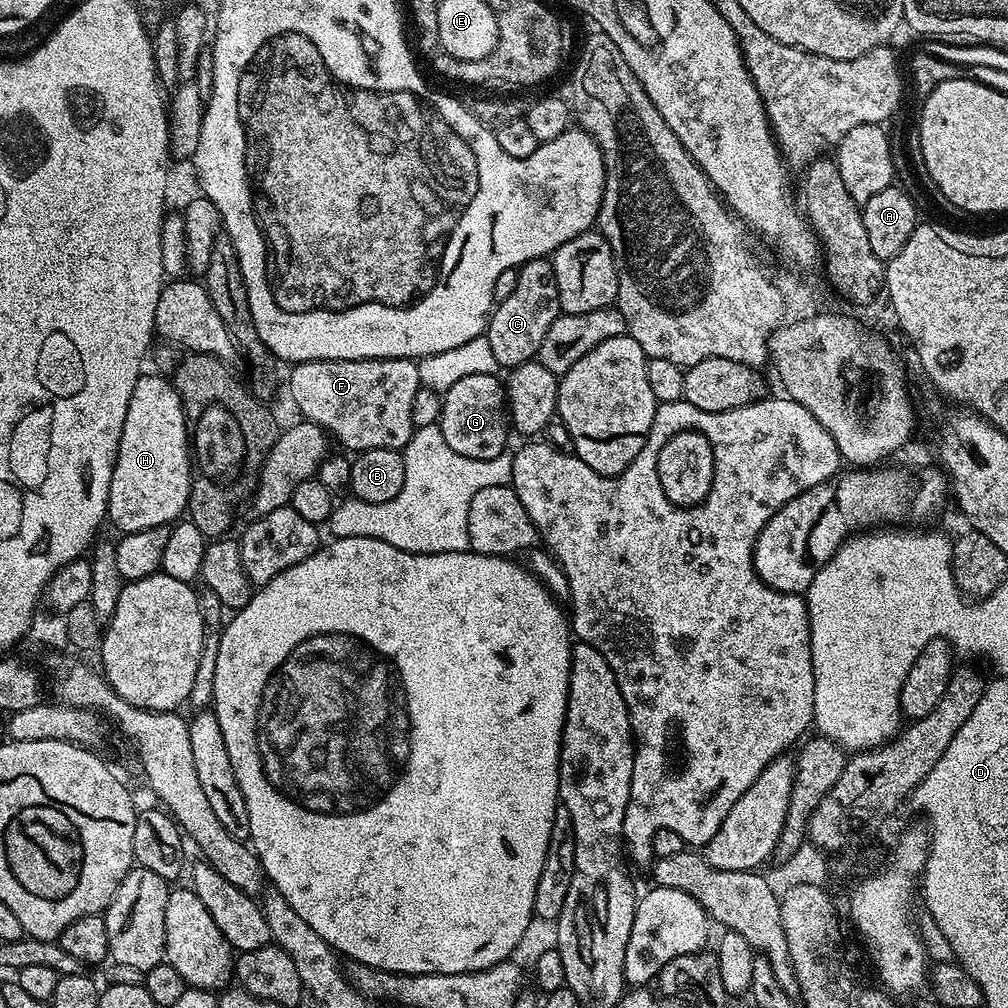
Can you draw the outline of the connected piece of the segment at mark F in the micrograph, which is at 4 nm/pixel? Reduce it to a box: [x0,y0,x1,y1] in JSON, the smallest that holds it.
[288,358,422,454]

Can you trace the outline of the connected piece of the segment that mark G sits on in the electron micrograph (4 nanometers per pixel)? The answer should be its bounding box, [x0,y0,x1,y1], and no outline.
[438,374,509,460]

